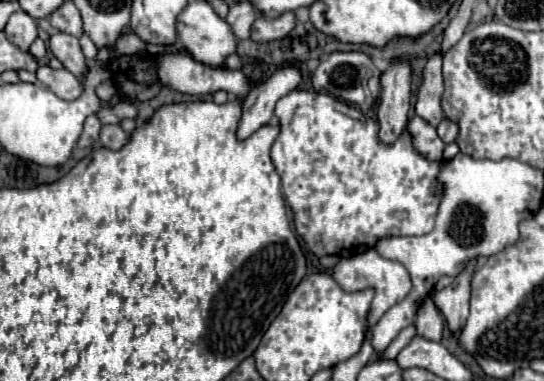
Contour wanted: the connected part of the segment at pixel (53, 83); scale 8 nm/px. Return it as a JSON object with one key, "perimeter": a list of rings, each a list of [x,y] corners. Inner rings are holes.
{"perimeter":[[[39,67],[37,69],[37,79],[39,83],[43,83],[47,89],[51,89],[57,97],[73,101],[77,97],[81,97],[81,93],[85,91],[85,85],[81,83],[81,79],[77,79],[73,73],[65,71],[65,69],[51,69],[51,67]]]}

